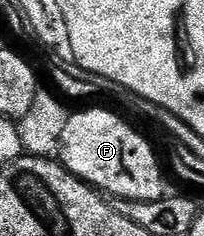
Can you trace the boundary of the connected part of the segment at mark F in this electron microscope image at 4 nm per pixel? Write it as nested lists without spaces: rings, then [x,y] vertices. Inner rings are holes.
[[[102,107],[67,114],[57,158],[77,179],[114,199],[147,203],[163,198],[168,188],[161,163],[142,132],[123,116],[122,119],[116,112],[105,111]]]

